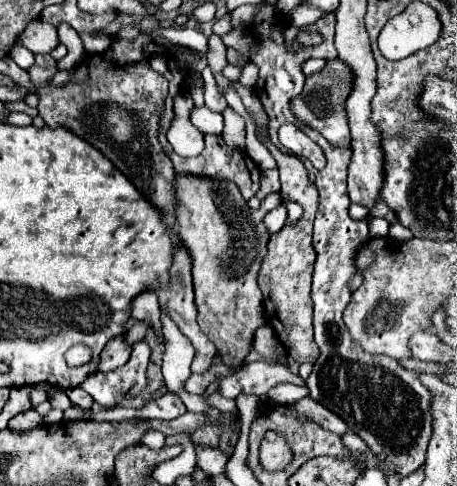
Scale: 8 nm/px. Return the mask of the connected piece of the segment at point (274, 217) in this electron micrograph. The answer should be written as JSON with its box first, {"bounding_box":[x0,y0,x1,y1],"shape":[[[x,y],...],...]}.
{"bounding_box":[264,205,288,235],"shape":[[[278,205],[276,209],[272,209],[272,211],[264,217],[264,223],[266,223],[270,235],[278,233],[278,229],[284,227],[284,223],[286,223],[286,213],[288,213],[288,211],[286,211],[286,205]]]}

